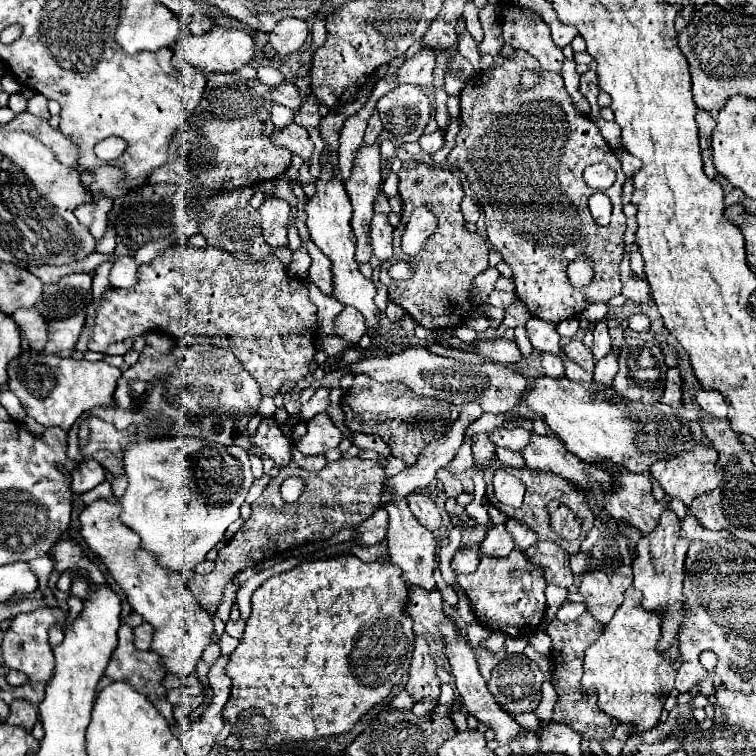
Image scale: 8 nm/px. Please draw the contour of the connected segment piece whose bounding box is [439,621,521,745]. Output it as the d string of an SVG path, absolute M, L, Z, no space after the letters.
M445 621L439 629L441 629L441 633L445 635L445 649L443 649L443 655L449 659L451 673L455 675L455 685L457 685L461 697L463 697L463 705L467 707L467 711L469 711L471 715L475 715L479 721L483 721L483 723L487 723L491 729L495 729L495 733L497 733L495 739L499 741L499 745L509 745L509 741L521 731L521 725L517 725L517 723L513 721L513 717L507 715L507 713L497 705L497 701L493 701L493 695L489 693L487 683L485 683L485 679L481 677L481 673L479 673L479 669L477 669L475 653L473 653L473 649L471 649L469 641L467 641L465 637L457 639L457 637L459 637L459 631L457 631L455 623L453 623L453 621Z

